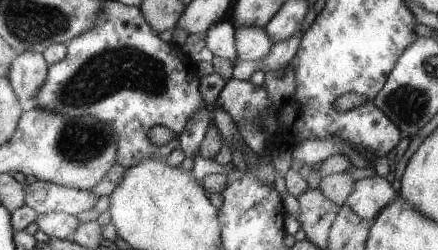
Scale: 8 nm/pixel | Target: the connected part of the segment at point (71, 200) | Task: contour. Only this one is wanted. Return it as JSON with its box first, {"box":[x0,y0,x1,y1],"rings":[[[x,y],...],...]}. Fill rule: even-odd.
{"box":[25,181,98,215],"rings":[[[36,181],[25,186],[25,204],[31,206],[36,212],[46,212],[46,202],[40,202],[40,196],[50,192],[50,210],[60,211],[69,215],[77,215],[84,210],[91,210],[98,200],[91,189],[73,189],[45,181]],[[36,190],[36,200],[33,192]]]}

